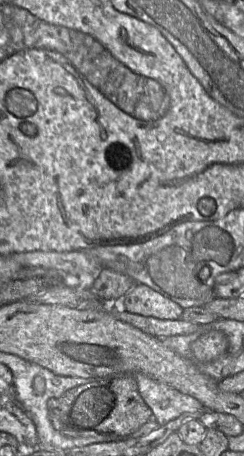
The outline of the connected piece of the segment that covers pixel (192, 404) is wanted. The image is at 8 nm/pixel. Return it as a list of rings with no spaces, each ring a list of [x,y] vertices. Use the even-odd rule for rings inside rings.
[[[116,373],[110,376],[133,377],[137,381],[140,395],[153,412],[153,419],[160,426],[182,414],[200,414],[206,410],[196,398],[143,373]]]

